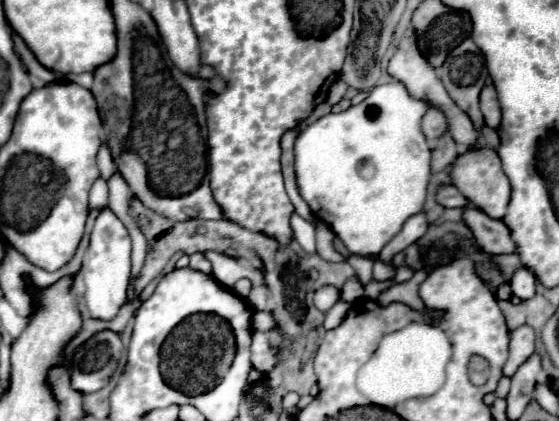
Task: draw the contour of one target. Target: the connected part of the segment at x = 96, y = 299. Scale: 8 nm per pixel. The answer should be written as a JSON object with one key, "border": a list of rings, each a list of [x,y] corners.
{"border":[[[100,211],[96,225],[90,235],[90,249],[86,251],[82,265],[82,279],[86,283],[86,301],[88,313],[94,319],[114,319],[118,309],[128,299],[130,283],[130,235],[124,223],[110,211]]]}

